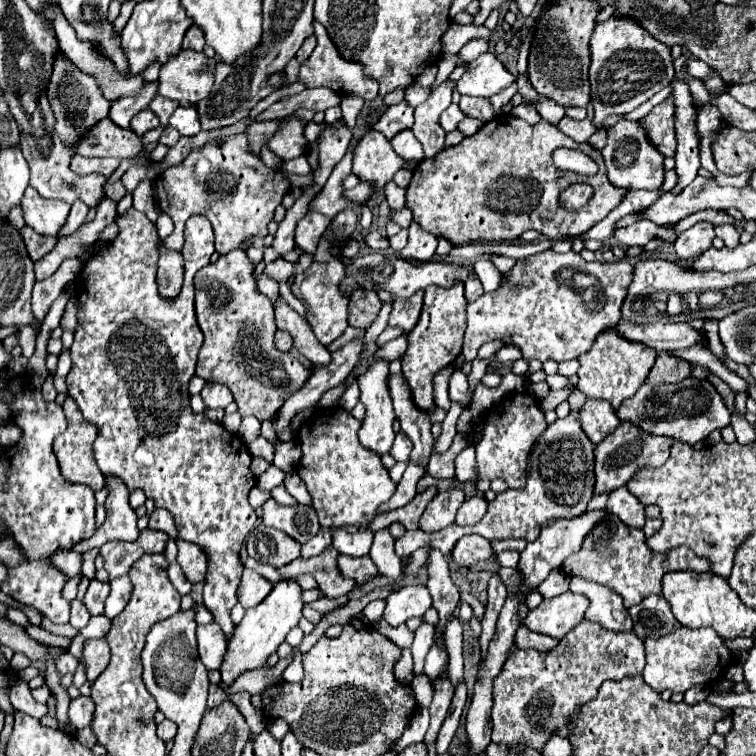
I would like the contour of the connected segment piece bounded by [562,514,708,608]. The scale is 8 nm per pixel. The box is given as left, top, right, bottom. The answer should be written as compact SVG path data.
M604 516L592 532L584 538L580 550L568 556L562 564L562 570L568 576L580 576L584 580L594 580L598 584L608 586L610 590L618 592L624 598L624 606L630 608L640 604L650 594L660 594L660 580L666 572L672 570L692 570L692 572L706 572L708 560L700 560L688 546L676 548L676 556L672 552L652 552L646 546L646 536L640 528L628 528L616 516Z

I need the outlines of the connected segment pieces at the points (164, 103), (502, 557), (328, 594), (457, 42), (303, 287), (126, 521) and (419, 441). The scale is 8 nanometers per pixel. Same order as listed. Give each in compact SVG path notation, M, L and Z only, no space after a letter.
M156 95L149 104L149 108L158 116L160 126L162 127L169 125L169 118L178 106L179 103L177 101L164 98L160 95Z
M502 550L502 552L498 554L500 566L510 566L510 568L514 568L514 566L518 564L518 560L520 560L520 554L518 554L516 550Z
M328 546L322 554L310 558L310 560L296 558L294 562L280 568L278 572L284 578L298 576L298 574L312 574L316 578L318 589L324 594L324 598L336 598L336 596L348 594L354 588L352 580L344 580L344 576L340 576L338 568L336 568L336 556L338 556L336 548Z
M450 24L448 32L444 34L444 40L442 40L442 52L444 54L458 54L460 48L474 38L490 40L490 30L486 26L474 26L474 24L468 24L468 26Z
M326 260L326 262L314 262L304 272L300 272L292 284L292 292L302 300L302 304L308 310L308 322L312 326L312 332L316 338L328 346L348 326L348 298L340 292L340 280L344 278L344 264L340 260Z
M108 480L106 486L110 488L110 494L106 498L106 522L96 530L96 534L80 542L74 550L78 552L88 552L92 548L100 548L106 542L112 540L122 540L122 542L134 542L138 538L138 528L136 528L136 512L128 508L128 490L124 484L118 480Z
M390 374L388 376L388 390L390 390L390 398L394 402L396 418L400 420L402 432L414 444L410 462L428 464L430 454L432 454L432 446L434 446L434 436L430 432L432 422L430 422L428 414L420 412L414 406L408 382L404 380L404 374Z

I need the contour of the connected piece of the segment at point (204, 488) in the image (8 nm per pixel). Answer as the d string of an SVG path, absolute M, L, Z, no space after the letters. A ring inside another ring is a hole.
M128 208L118 216L118 234L110 240L108 250L90 256L78 274L78 326L74 330L72 370L66 376L68 396L74 398L86 420L98 426L94 456L104 478L120 478L128 490L142 490L154 500L156 508L166 508L178 526L182 540L198 544L208 556L208 572L204 580L204 606L212 612L214 622L222 626L226 636L232 636L234 624L230 610L238 602L236 588L242 576L242 562L238 558L246 534L256 524L256 512L248 502L248 492L256 484L250 472L250 452L240 436L230 434L220 422L194 414L190 408L188 382L194 376L198 352L202 346L202 332L194 316L194 274L210 262L214 252L212 224L206 216L192 216L186 222L184 256L184 286L176 300L158 296L156 260L158 260L158 232L144 212Z

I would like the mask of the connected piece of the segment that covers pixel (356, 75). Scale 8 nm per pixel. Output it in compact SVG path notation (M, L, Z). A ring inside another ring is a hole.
M314 22L312 26L314 26L314 36L316 36L316 48L314 48L312 56L308 58L308 62L300 68L298 80L304 82L310 88L314 88L314 86L328 86L328 88L332 88L338 94L356 94L356 96L362 96L364 100L374 100L378 96L378 84L376 84L376 80L364 76L360 64L342 60L340 54L336 52L336 46L328 38L326 30L318 22Z

